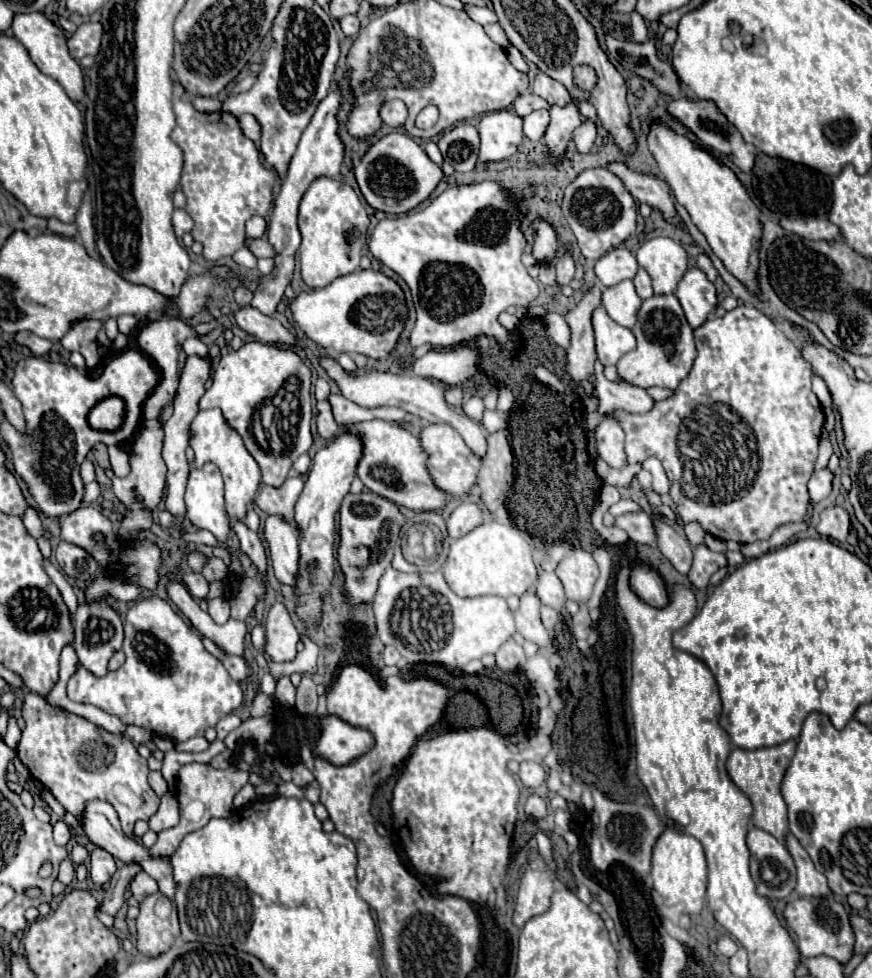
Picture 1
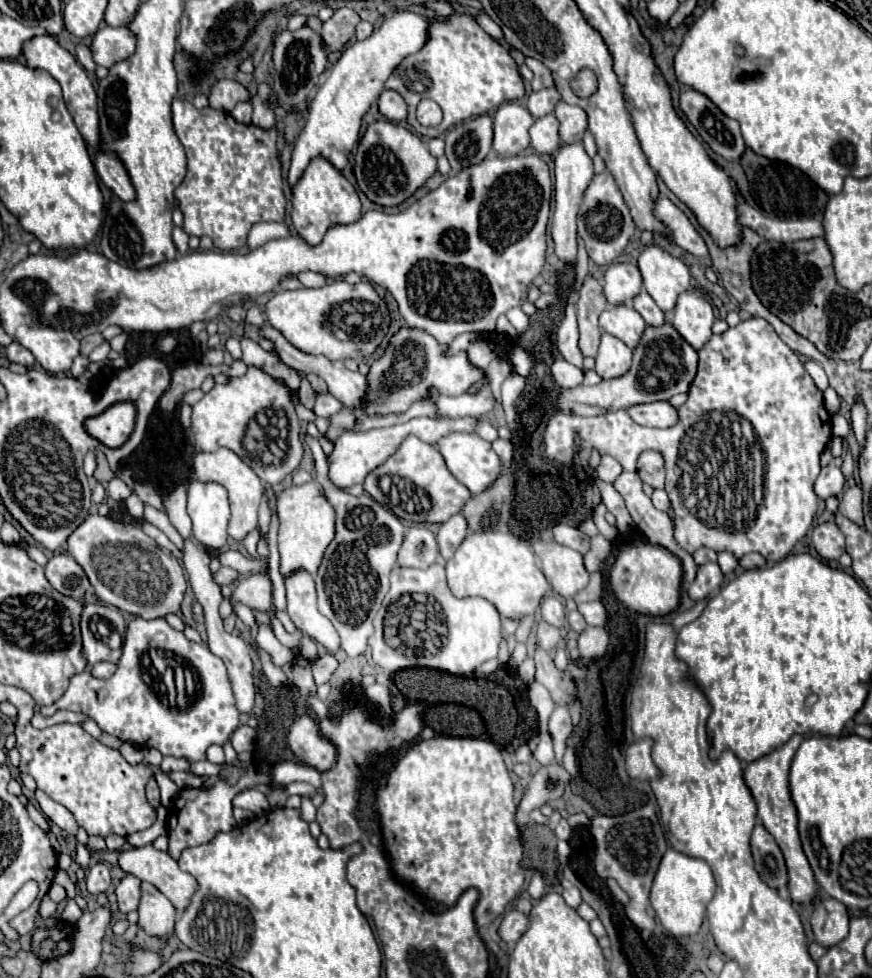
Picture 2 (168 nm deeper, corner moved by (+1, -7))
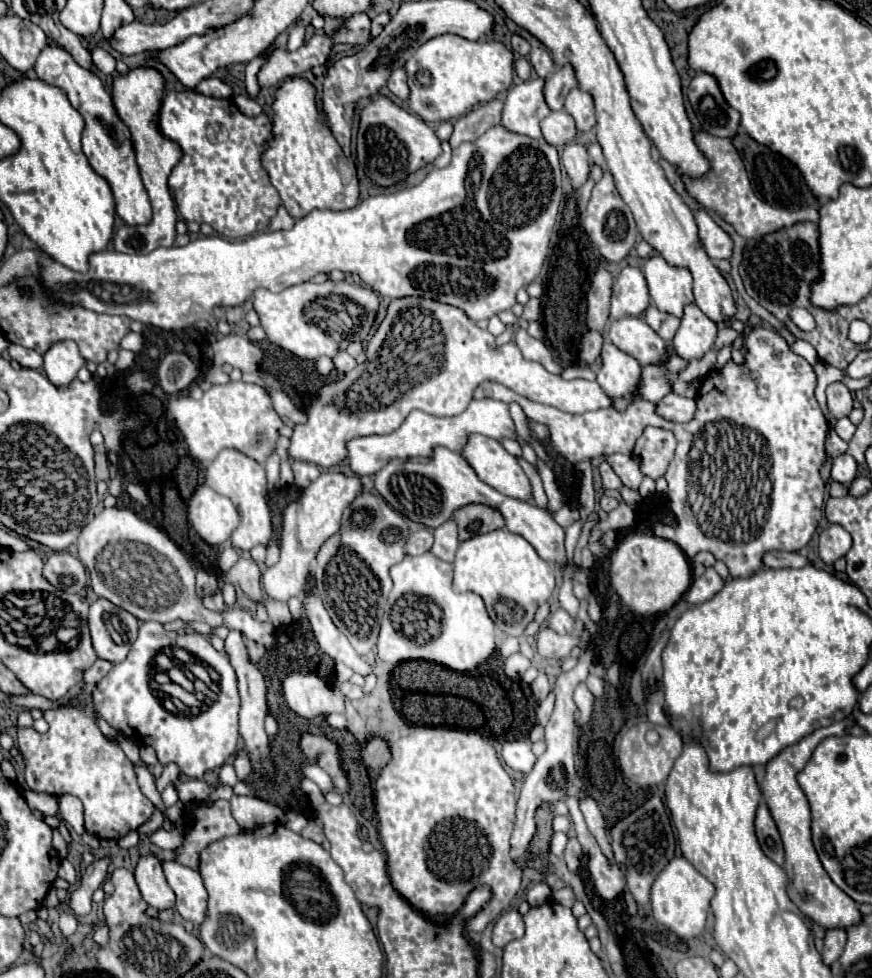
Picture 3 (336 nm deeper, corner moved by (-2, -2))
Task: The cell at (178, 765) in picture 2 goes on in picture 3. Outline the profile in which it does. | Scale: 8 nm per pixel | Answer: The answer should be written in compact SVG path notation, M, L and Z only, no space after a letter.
M165 764L165 768L163 768L163 774L161 774L161 778L157 778L155 782L157 782L157 790L159 792L163 792L163 788L169 784L169 782L173 782L173 780L177 780L177 778L181 778L181 770L179 770L179 766L177 764Z

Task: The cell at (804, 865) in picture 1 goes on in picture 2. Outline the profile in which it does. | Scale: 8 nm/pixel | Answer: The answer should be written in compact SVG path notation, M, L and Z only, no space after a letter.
M832 897L816 901L812 911L812 931L824 949L834 947L848 935L848 921L848 911L840 901Z

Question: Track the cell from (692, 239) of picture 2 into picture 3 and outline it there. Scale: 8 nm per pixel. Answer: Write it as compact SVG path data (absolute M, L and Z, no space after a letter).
M703 208L695 210L693 214L695 214L695 222L699 226L699 240L705 246L705 252L709 254L709 258L713 258L713 260L729 258L731 250L733 250L733 242L731 242L729 234L725 230L721 230Z

